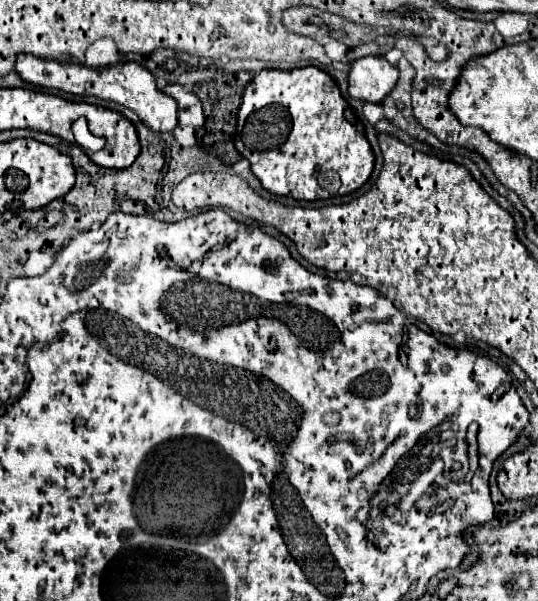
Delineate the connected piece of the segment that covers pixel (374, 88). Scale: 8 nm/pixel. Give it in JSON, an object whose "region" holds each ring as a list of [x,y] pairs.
{"region":[[[365,56],[351,64],[349,68],[349,96],[363,102],[381,102],[387,92],[397,84],[399,72],[393,64],[381,60],[379,56]]]}

